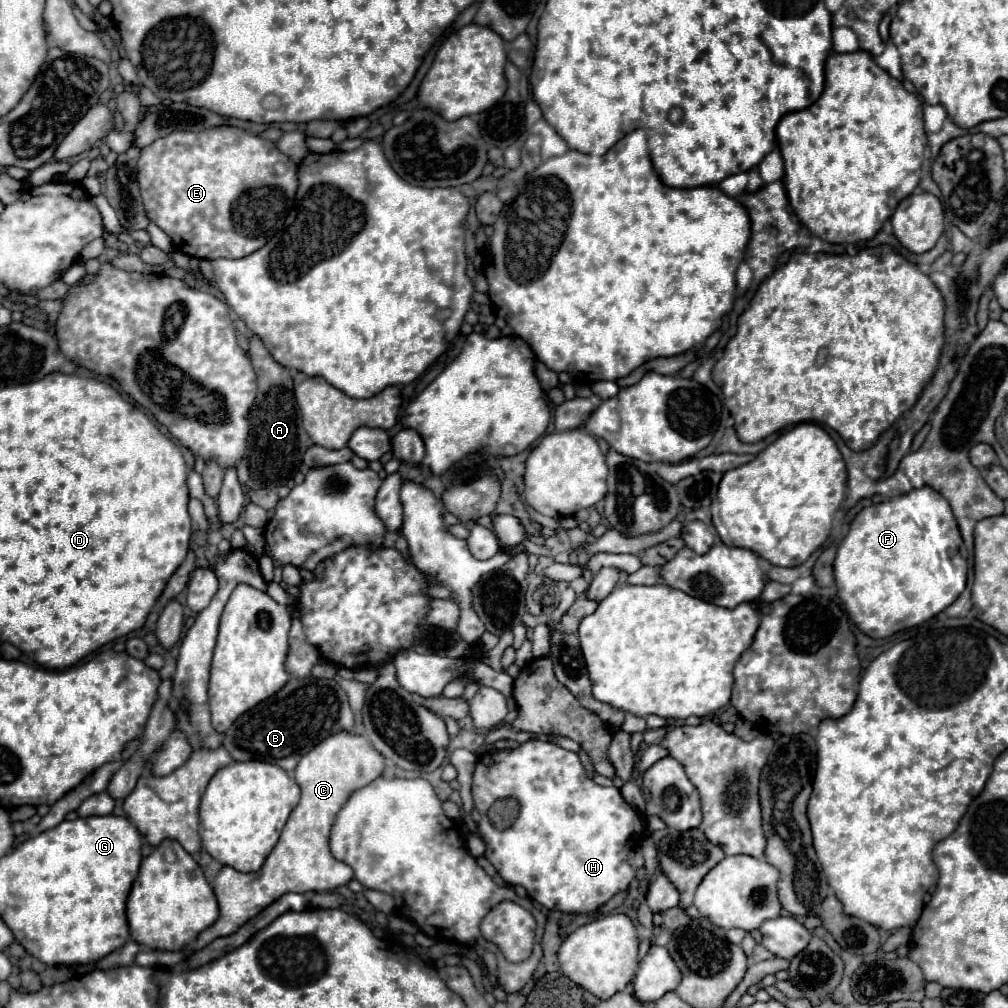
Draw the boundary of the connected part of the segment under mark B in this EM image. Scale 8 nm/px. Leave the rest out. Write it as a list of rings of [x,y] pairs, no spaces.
[[[290,679],[276,695],[258,703],[254,709],[246,711],[236,723],[226,731],[226,749],[234,761],[266,761],[276,763],[284,771],[292,773],[302,755],[312,751],[326,737],[352,731],[354,713],[348,705],[346,691],[334,679]]]

